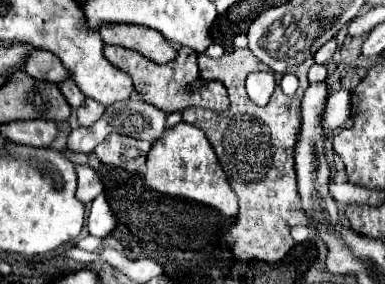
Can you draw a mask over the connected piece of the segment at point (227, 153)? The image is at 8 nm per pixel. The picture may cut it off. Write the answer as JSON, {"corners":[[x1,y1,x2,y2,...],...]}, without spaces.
{"corners":[[249,48,225,52,221,58,209,58,205,52,201,52,197,54,197,60,199,60,201,80,191,84,193,89,209,80,219,80,225,86,229,86,231,106,225,112,211,112,205,108,183,110,183,122,201,128,209,138,225,174,229,176,233,190,241,200,239,216,237,222,227,232,227,242,233,248,237,260,277,262,295,244,289,234,291,226,309,222,297,194,293,146,301,122,301,96,309,84,307,70,315,64,315,60,309,58,293,68,287,68,287,74,295,74,299,78,297,92,293,96,287,96,277,84,265,108,253,104,245,92,247,74,265,70,265,64,261,64,261,60,257,60]]}

